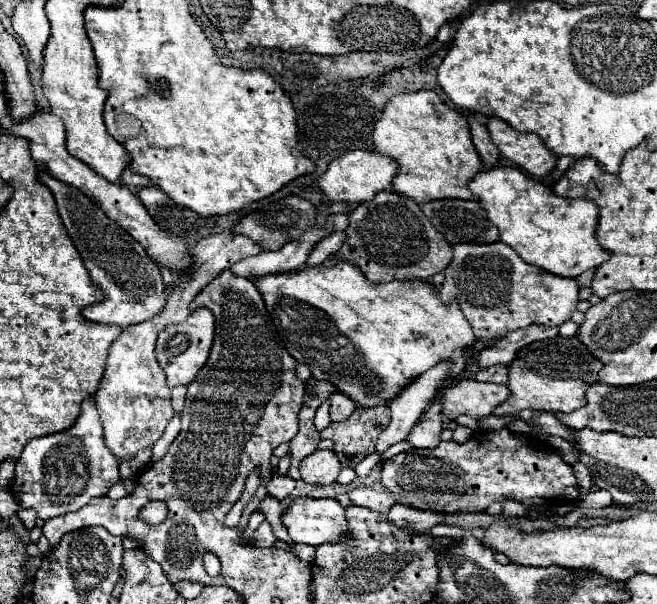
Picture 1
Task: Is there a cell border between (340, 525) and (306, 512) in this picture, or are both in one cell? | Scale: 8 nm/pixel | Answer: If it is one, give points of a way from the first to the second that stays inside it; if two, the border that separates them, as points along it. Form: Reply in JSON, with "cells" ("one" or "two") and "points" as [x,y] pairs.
{"cells":"one","points":[[334,512]]}

